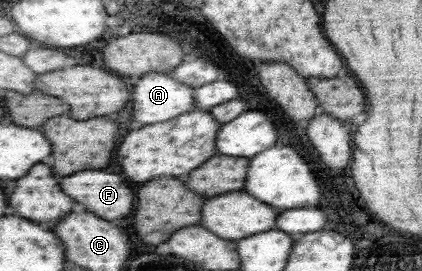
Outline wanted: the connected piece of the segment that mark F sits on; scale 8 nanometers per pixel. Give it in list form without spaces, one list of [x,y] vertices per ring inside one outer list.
[[[103,170],[77,172],[75,176],[63,178],[63,188],[67,188],[67,192],[71,192],[71,196],[89,212],[107,216],[107,220],[125,218],[133,212],[133,188],[119,174]]]

